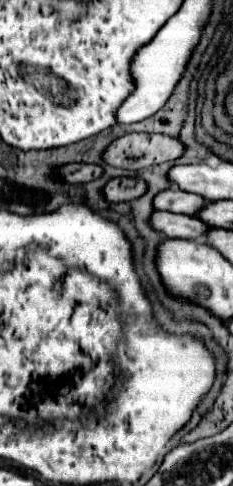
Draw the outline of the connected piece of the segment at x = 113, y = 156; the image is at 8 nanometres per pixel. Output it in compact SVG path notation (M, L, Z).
M131 132L113 140L103 152L103 160L115 168L137 172L153 164L175 160L183 154L183 150L185 148L177 138L165 134Z

